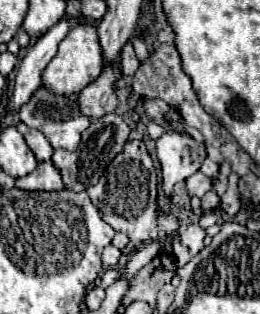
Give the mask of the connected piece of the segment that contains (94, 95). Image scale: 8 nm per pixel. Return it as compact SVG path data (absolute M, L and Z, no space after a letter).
M111 62L109 66L105 66L101 76L93 84L81 90L81 96L79 96L81 112L91 118L101 118L109 112L115 112L119 102L115 94L115 82L119 76L121 76L119 62Z

